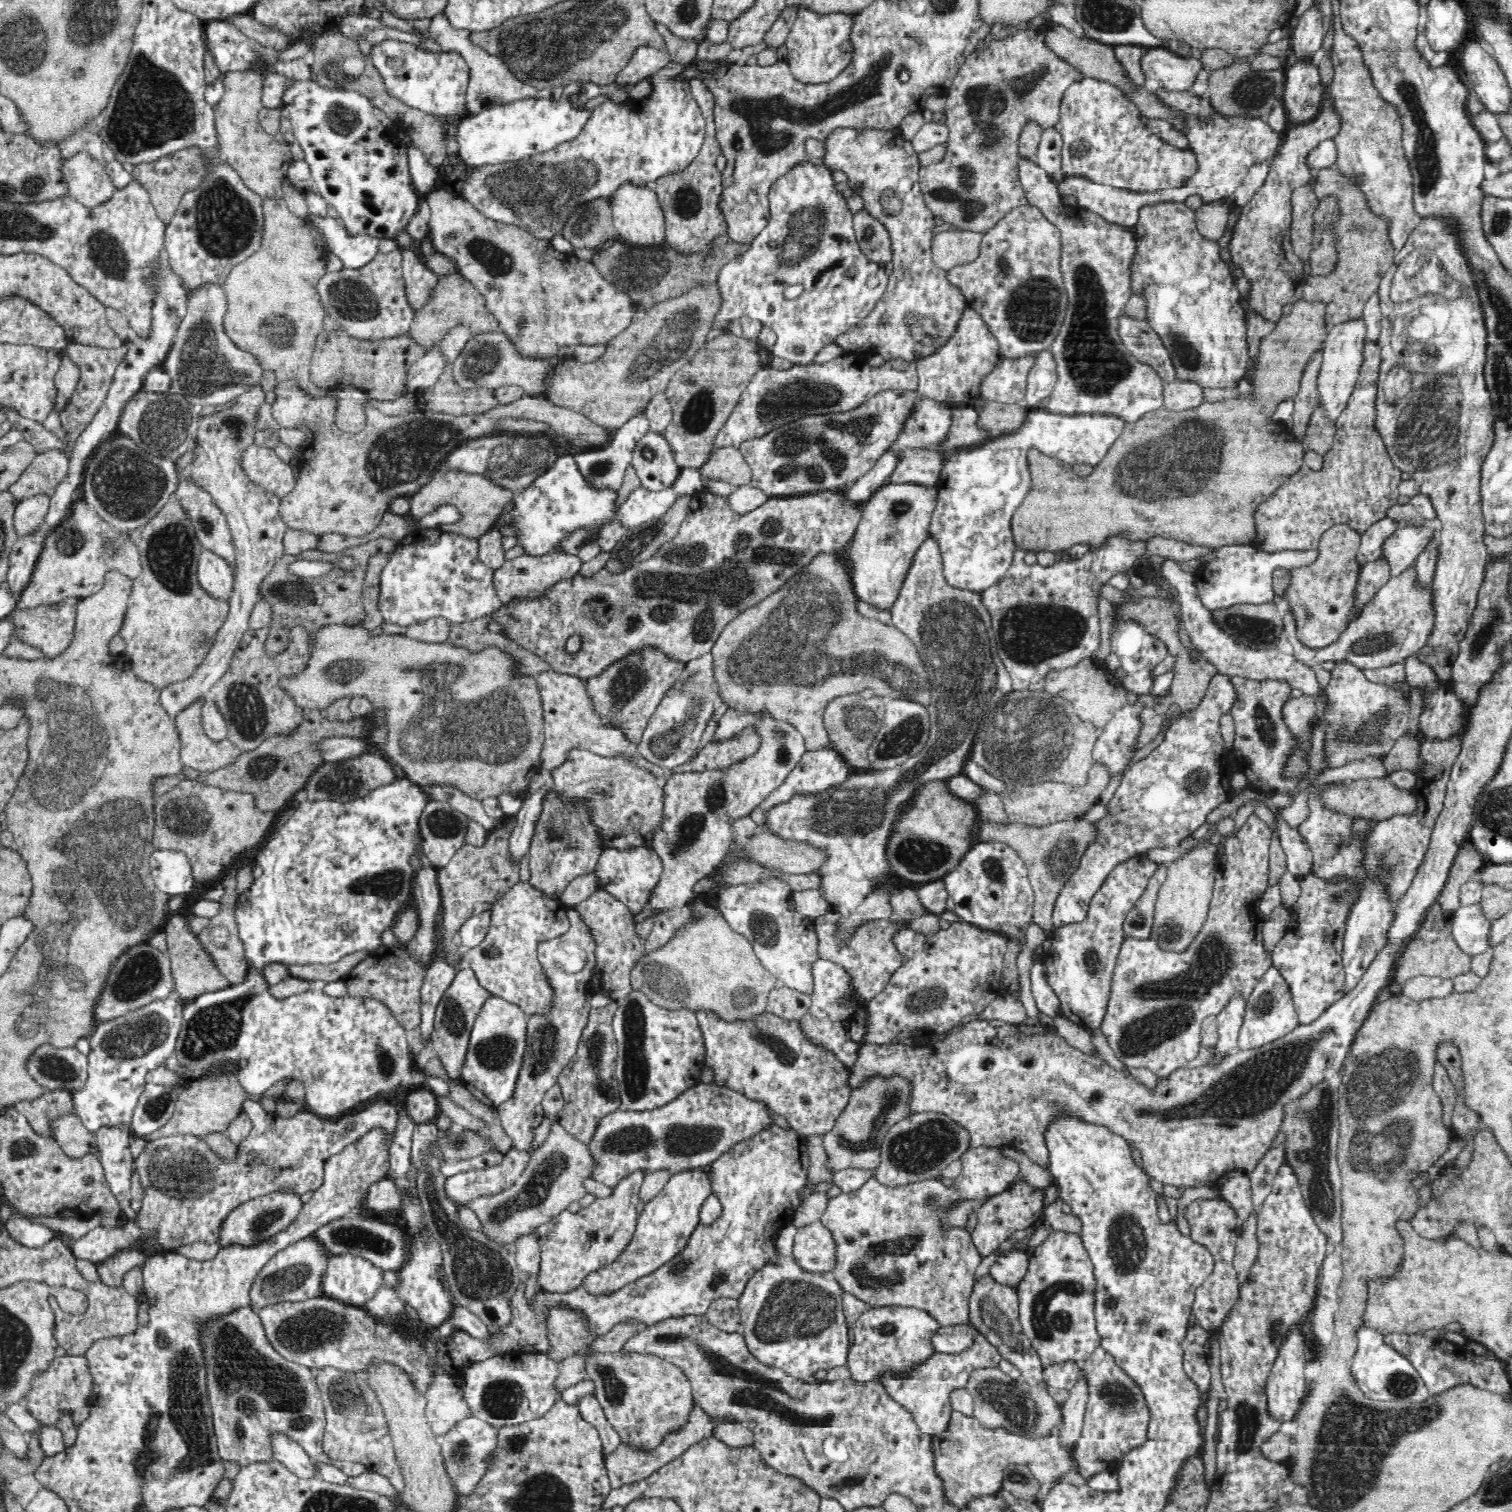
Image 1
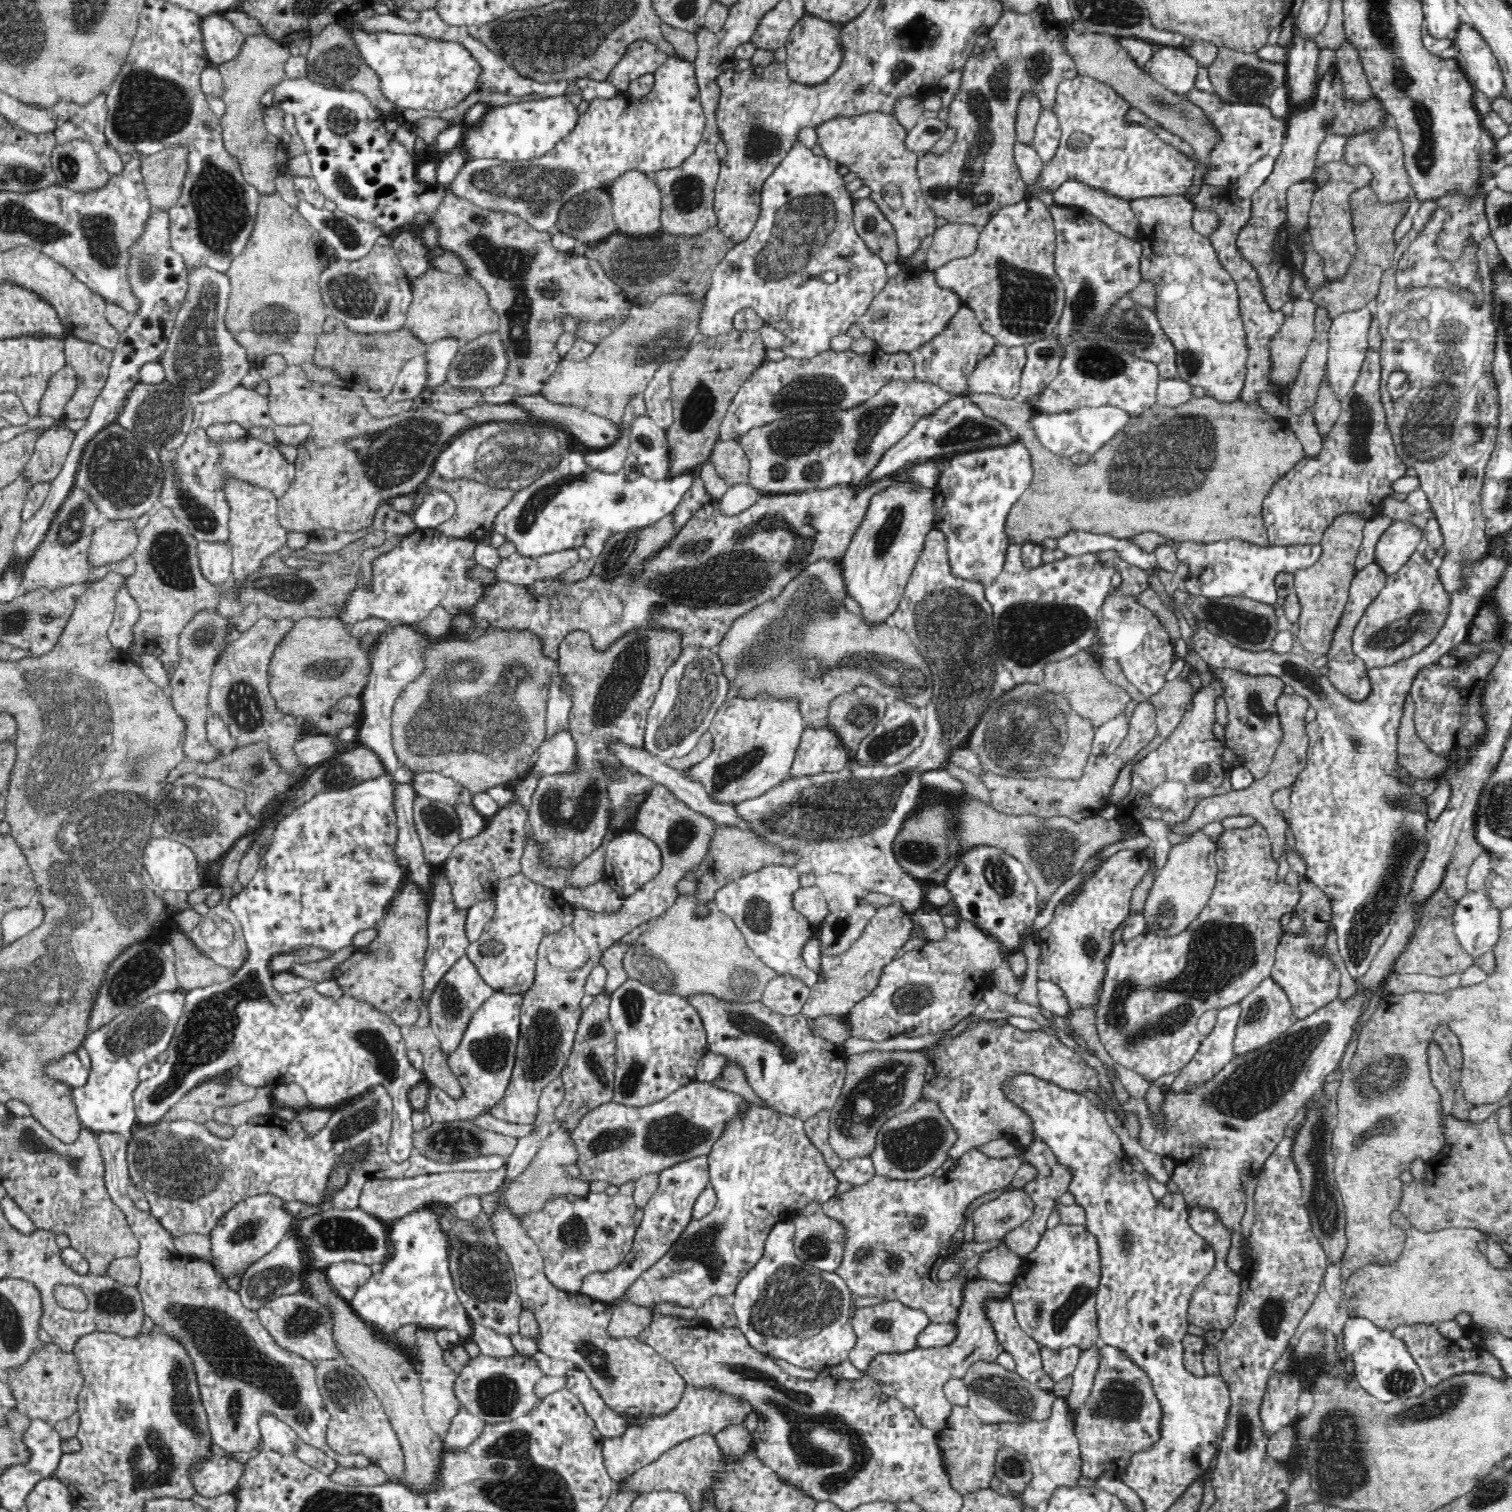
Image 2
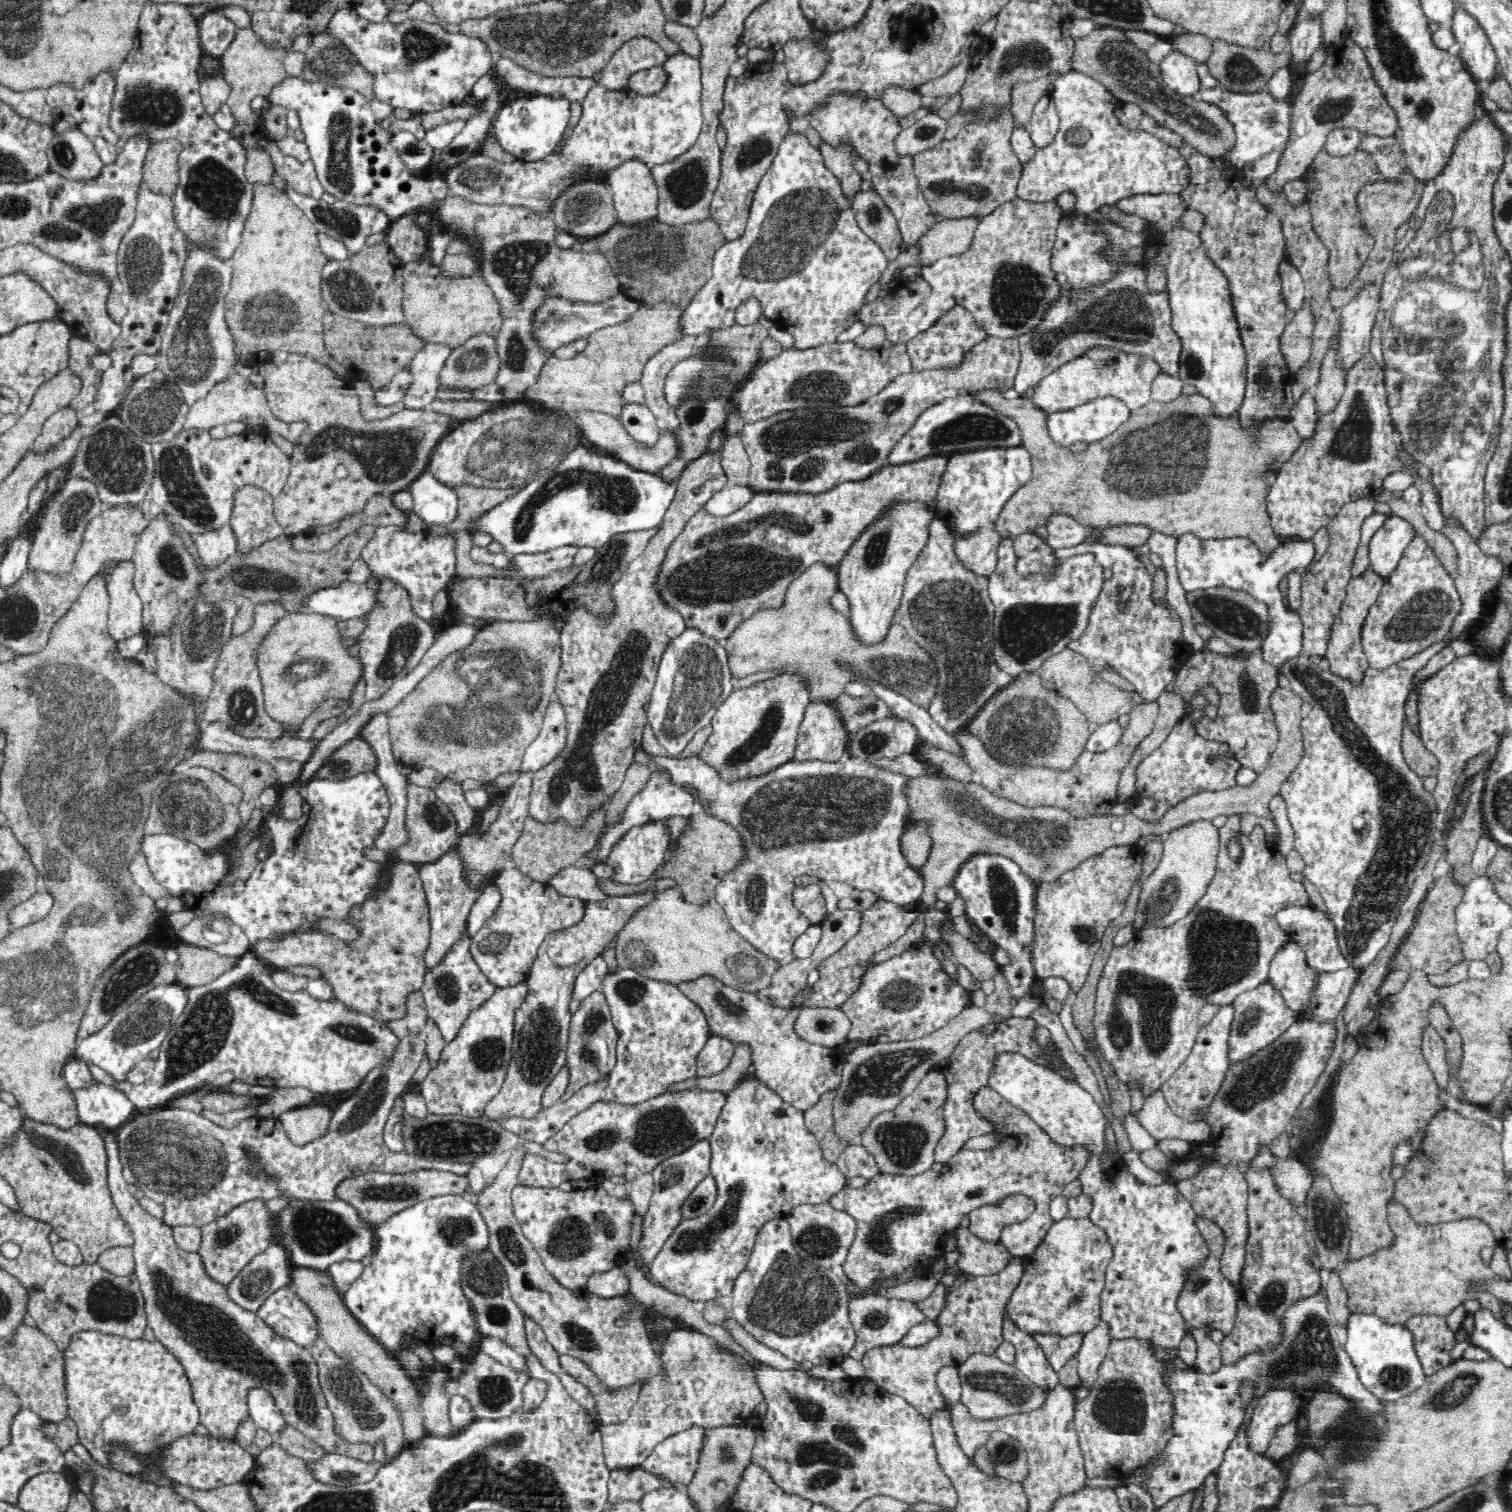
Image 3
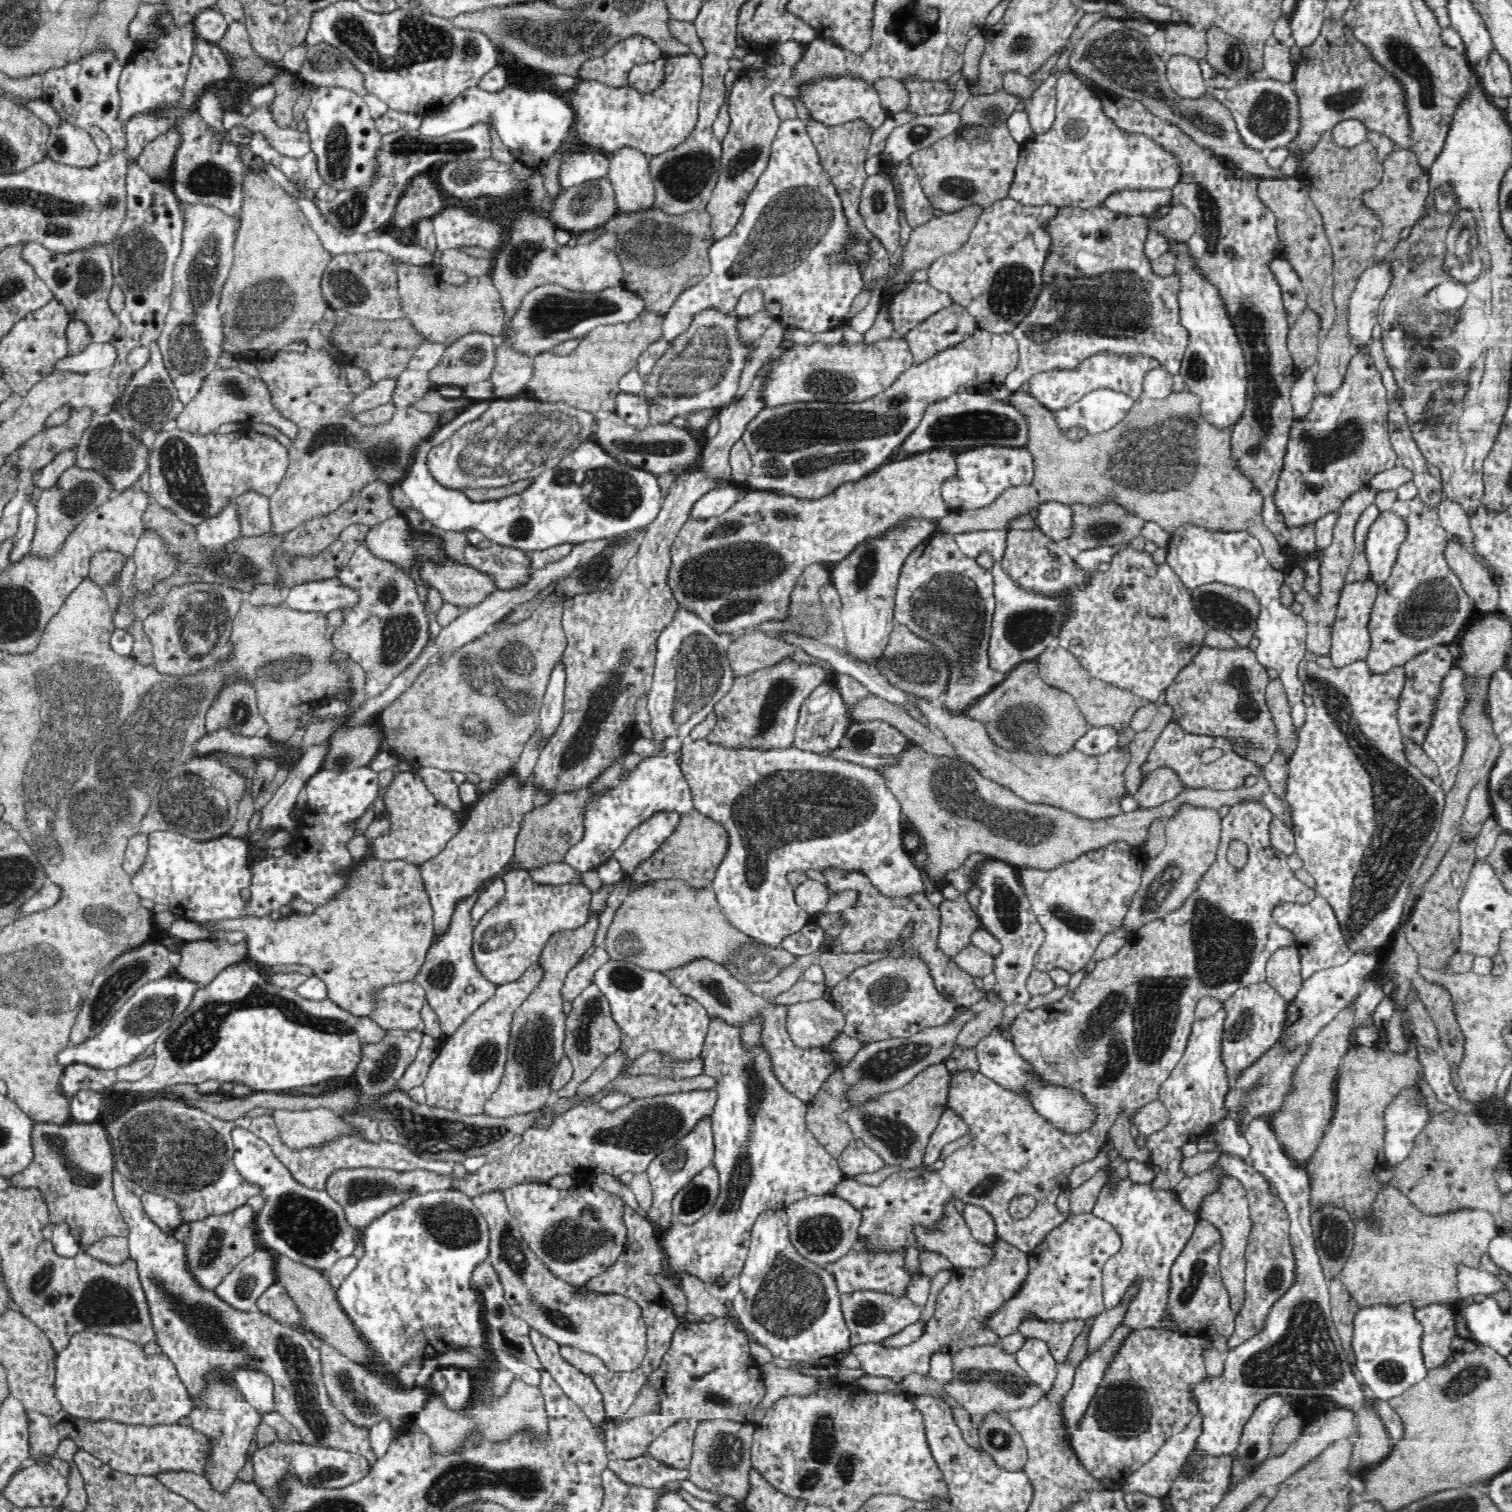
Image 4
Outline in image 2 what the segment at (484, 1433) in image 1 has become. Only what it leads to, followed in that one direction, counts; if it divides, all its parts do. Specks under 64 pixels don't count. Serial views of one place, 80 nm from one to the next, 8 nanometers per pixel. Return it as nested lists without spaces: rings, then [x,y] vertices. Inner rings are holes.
[[[460,1405],[452,1418],[450,1428],[443,1436],[443,1444],[449,1450],[465,1447],[483,1427],[483,1420],[470,1414],[465,1405]]]

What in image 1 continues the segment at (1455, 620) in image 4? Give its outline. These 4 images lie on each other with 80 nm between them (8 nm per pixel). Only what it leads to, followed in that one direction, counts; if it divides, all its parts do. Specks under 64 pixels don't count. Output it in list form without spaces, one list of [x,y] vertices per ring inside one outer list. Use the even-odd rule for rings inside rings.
[[[1416,560],[1411,568],[1399,576],[1390,577],[1386,584],[1363,606],[1348,628],[1336,642],[1321,649],[1307,647],[1297,637],[1295,620],[1291,610],[1284,608],[1283,623],[1287,638],[1294,648],[1293,657],[1300,663],[1314,669],[1322,662],[1349,660],[1356,668],[1382,668],[1403,662],[1408,656],[1415,656],[1426,644],[1433,631],[1436,612],[1433,611],[1433,588],[1421,588],[1416,582]]]

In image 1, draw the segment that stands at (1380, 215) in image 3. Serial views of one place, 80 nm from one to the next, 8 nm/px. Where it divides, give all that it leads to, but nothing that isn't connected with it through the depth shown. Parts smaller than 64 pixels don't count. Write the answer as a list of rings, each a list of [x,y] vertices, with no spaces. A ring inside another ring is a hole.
[[[1334,166],[1318,168],[1313,174],[1316,175],[1316,182],[1312,185],[1317,200],[1337,193],[1337,203],[1341,209],[1341,219],[1336,224],[1338,260],[1330,274],[1307,276],[1303,299],[1306,302],[1326,304],[1325,322],[1328,326],[1337,326],[1363,316],[1365,304],[1370,296],[1378,292],[1381,281],[1389,274],[1397,251],[1389,240],[1389,220],[1384,216],[1377,216],[1369,208],[1364,192],[1350,183],[1340,183],[1340,175]]]

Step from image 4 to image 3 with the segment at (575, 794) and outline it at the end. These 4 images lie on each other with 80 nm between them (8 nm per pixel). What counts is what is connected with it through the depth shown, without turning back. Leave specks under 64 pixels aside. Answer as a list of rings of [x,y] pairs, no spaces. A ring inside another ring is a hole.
[[[598,812],[591,813],[584,826],[569,826],[565,820],[554,820],[554,822],[538,822],[528,816],[524,820],[524,829],[518,843],[514,846],[514,865],[522,874],[529,876],[532,880],[549,884],[550,880],[562,870],[570,866],[580,866],[578,860],[580,856],[590,850],[596,842],[598,826],[600,826],[601,816]]]

